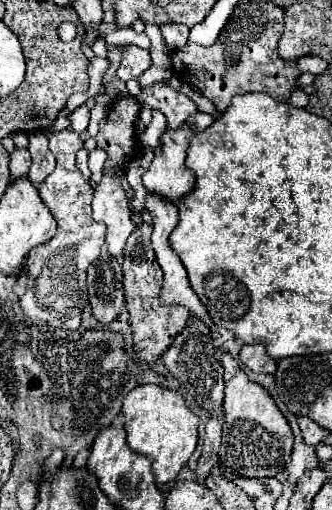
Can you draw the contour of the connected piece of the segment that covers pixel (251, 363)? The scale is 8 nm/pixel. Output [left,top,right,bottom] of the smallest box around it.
[240,344,276,374]

